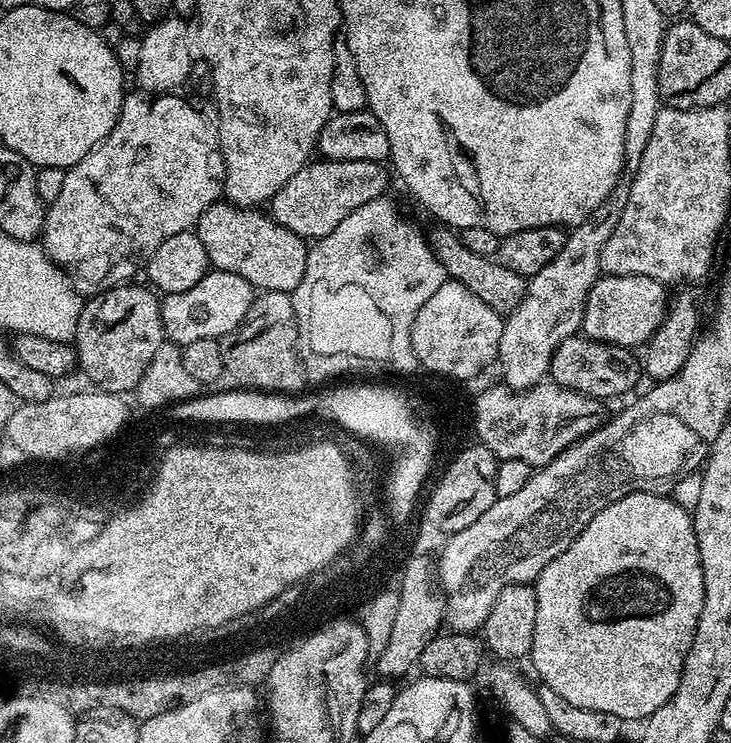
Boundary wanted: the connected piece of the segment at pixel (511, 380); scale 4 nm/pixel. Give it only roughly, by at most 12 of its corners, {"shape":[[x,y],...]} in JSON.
{"shape":[[613,192],[530,277],[502,326],[509,389],[535,388],[581,331],[600,255],[622,218]]}

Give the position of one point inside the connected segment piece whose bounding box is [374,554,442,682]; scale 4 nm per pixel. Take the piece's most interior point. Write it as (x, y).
(418, 615)

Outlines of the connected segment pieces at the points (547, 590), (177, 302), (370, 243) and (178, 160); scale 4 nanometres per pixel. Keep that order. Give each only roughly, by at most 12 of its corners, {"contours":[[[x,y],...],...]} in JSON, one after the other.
{"contours":[[[632,492],[534,581],[540,684],[647,721],[704,605],[690,512]],[[210,270],[160,300],[177,346],[220,340],[244,321],[250,282]],[[388,198],[309,247],[291,293],[307,377],[410,374],[444,284]],[[125,95],[65,171],[42,247],[131,281],[222,196],[208,104]]]}

